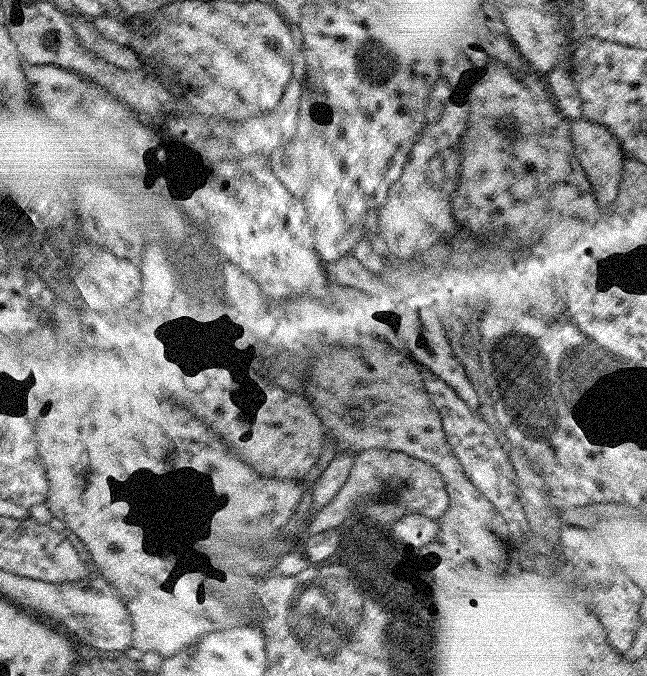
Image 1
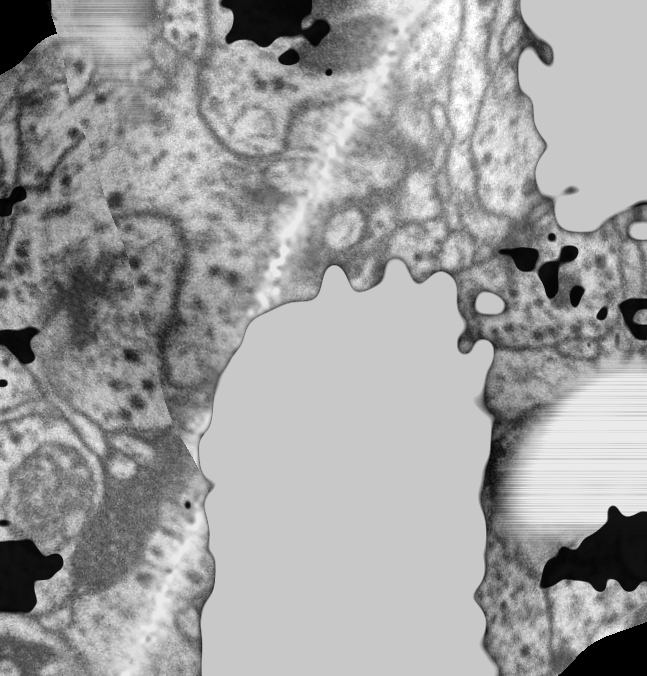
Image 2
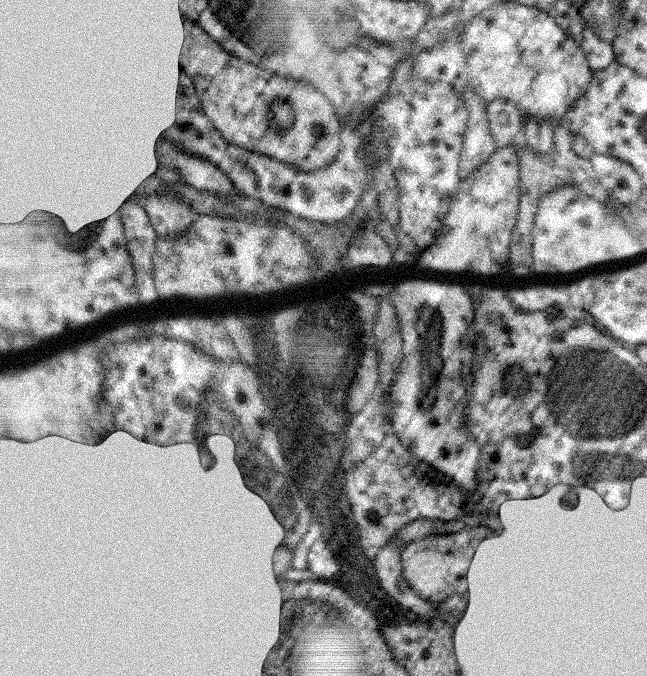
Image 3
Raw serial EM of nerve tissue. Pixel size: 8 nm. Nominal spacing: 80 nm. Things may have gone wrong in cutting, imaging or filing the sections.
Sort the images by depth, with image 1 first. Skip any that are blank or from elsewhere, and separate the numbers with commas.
1, 2, 3

